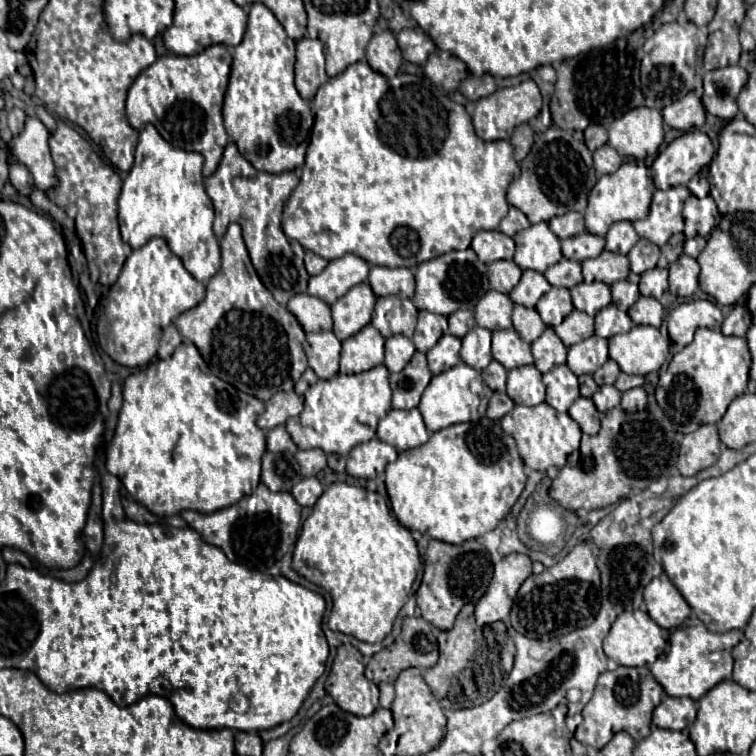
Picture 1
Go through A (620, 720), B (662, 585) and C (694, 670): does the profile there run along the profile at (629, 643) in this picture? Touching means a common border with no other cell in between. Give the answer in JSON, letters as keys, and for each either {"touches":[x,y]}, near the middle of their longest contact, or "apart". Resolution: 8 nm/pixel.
{"A":{"touches":[632,666]},"B":{"touches":[653,620]},"C":{"touches":[663,652]}}

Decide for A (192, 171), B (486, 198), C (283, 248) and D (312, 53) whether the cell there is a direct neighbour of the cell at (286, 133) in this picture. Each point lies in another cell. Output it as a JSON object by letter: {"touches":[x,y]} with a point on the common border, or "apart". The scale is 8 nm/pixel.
{"A":"apart","B":{"touches":[310,135]},"C":{"touches":[253,166]},"D":{"touches":[294,76]}}

